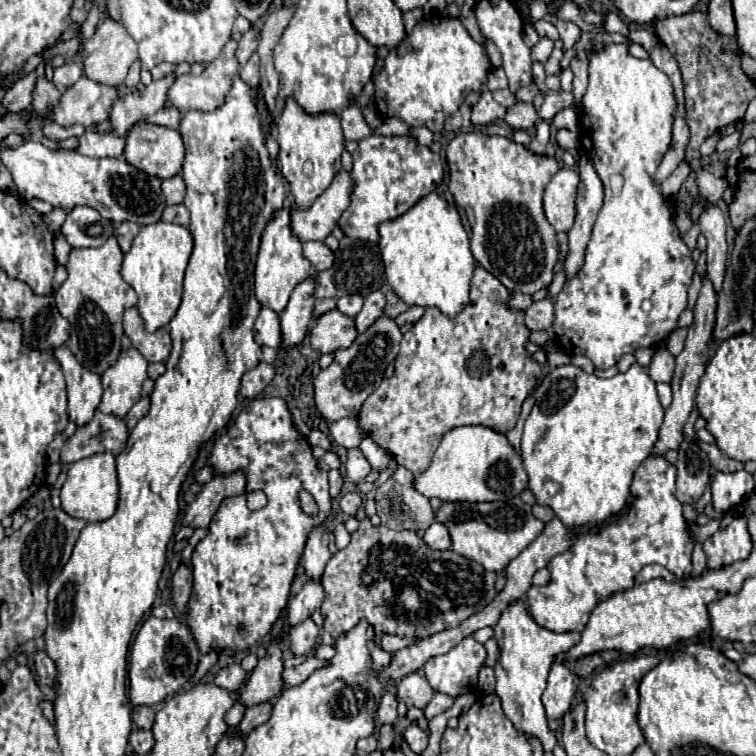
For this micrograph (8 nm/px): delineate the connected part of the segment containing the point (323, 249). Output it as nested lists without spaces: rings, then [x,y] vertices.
[[[305,242],[303,254],[313,264],[315,272],[323,272],[333,266],[333,252],[323,242]]]

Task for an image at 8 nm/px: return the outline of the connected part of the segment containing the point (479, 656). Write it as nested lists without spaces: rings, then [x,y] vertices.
[[[473,636],[459,642],[447,654],[427,660],[423,672],[435,692],[457,698],[477,686],[477,674],[485,664],[487,650]]]

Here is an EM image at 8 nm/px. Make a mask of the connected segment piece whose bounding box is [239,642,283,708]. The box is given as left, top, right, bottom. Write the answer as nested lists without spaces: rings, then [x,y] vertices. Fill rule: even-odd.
[[[273,642],[267,654],[259,658],[259,664],[249,674],[245,686],[241,688],[239,704],[243,704],[245,708],[251,708],[255,704],[271,702],[275,696],[279,696],[283,688],[281,672],[283,672],[281,650],[279,650],[279,644]]]

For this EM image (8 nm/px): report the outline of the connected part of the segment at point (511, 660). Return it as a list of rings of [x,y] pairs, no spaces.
[[[523,600],[509,606],[497,626],[495,626],[495,640],[499,644],[499,658],[495,664],[495,678],[497,678],[497,696],[501,700],[501,708],[505,716],[513,722],[513,726],[531,738],[539,738],[545,752],[553,752],[557,738],[547,726],[545,708],[541,704],[541,694],[545,690],[547,674],[551,664],[557,660],[559,654],[571,650],[579,642],[579,632],[549,632],[535,624],[535,620],[529,616],[527,606]]]

